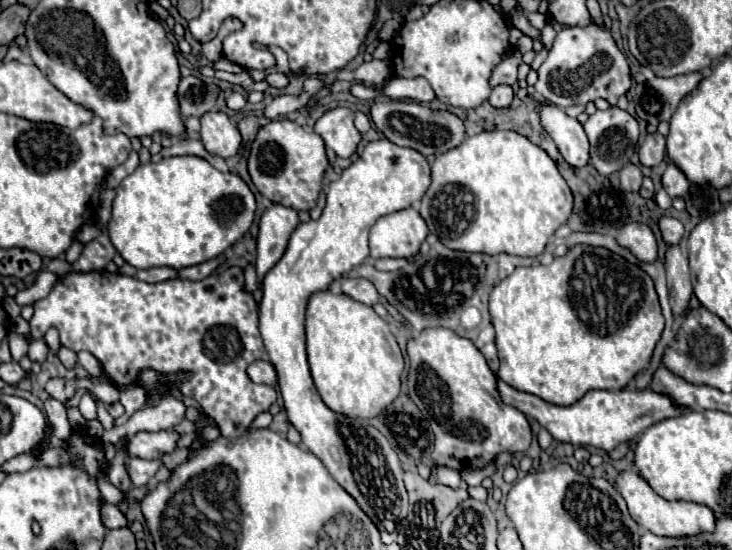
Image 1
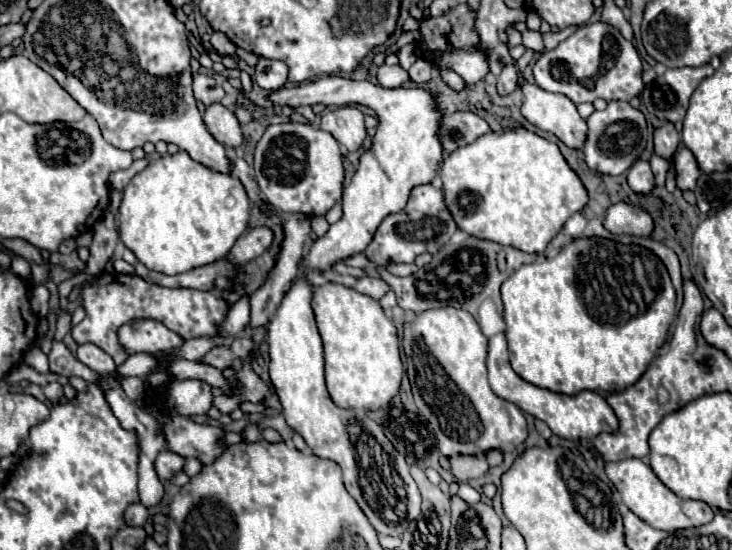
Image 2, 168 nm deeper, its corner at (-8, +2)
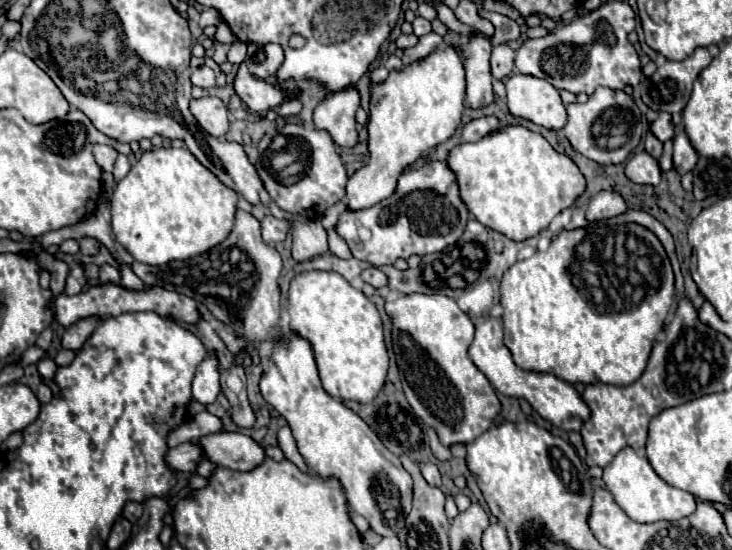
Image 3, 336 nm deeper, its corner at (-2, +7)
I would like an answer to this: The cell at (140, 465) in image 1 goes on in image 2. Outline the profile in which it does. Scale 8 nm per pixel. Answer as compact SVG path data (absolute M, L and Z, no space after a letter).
M163 450L155 460L155 472L157 472L159 480L169 480L173 474L177 474L181 470L183 470L183 458L173 452Z

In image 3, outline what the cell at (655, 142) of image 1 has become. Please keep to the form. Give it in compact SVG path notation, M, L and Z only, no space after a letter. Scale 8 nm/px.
M659 113L659 117L651 123L651 131L655 133L655 137L657 137L659 141L673 139L673 123L671 123L671 115L669 115L669 113Z

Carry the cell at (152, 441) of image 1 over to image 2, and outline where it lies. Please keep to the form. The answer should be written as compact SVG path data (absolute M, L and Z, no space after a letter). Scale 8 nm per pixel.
M173 416L163 426L163 436L167 442L167 450L175 452L183 458L199 458L203 464L213 462L217 454L221 454L223 446L219 444L221 428L195 424L185 416Z

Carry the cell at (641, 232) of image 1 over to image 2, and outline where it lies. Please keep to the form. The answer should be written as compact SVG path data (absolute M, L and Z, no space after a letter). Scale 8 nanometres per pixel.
M621 202L609 208L609 214L605 216L605 228L611 234L629 234L639 238L649 238L655 226L651 216L643 208Z

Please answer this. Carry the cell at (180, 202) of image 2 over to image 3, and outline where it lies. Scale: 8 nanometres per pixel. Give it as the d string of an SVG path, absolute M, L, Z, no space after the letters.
M187 147L145 151L111 195L115 241L145 265L195 257L219 245L233 227L235 209L237 193L227 189Z

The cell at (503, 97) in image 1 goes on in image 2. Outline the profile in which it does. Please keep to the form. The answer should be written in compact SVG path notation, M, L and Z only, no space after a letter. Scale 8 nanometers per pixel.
M505 66L505 70L497 78L497 92L499 92L499 96L509 96L511 92L515 92L517 84L519 84L517 68L515 66Z

